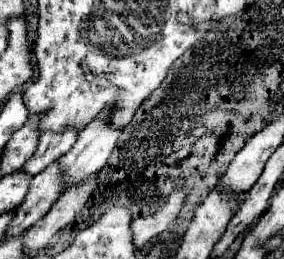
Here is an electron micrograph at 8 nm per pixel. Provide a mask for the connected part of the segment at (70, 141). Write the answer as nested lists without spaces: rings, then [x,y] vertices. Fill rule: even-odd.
[[[62,130],[60,134],[52,134],[52,132],[44,132],[40,134],[40,144],[38,150],[34,152],[34,156],[24,164],[24,172],[28,174],[38,174],[42,172],[50,162],[58,160],[60,156],[64,156],[76,142],[78,138],[78,130]]]

